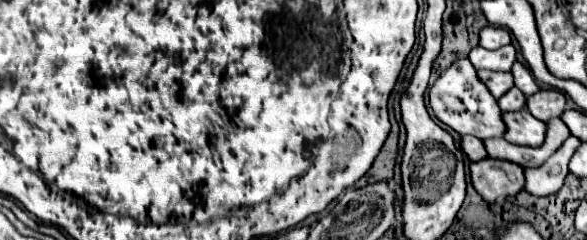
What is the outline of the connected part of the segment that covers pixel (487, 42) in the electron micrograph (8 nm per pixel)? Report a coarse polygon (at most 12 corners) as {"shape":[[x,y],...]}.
{"shape":[[485,27],[479,45],[499,49],[511,43],[501,27]]}

